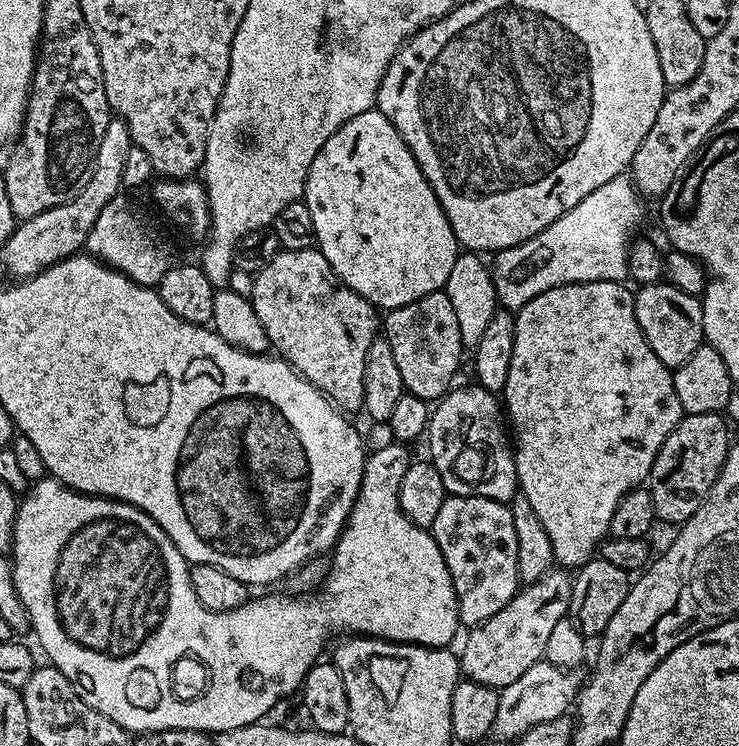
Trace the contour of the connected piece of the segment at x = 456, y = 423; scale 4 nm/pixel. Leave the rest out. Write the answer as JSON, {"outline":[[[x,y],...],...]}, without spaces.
{"outline":[[[475,382],[469,384],[469,388],[453,387],[431,409],[427,455],[438,474],[442,474],[445,493],[510,502],[518,493],[516,457],[502,419],[501,401],[497,393],[487,392]]]}

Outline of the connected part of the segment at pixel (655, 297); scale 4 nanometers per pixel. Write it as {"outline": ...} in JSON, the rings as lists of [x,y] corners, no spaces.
{"outline":[[[661,282],[659,284],[643,285],[635,293],[636,317],[638,326],[654,354],[670,370],[679,368],[694,350],[705,343],[704,338],[704,309],[697,297],[678,290],[675,284]]]}

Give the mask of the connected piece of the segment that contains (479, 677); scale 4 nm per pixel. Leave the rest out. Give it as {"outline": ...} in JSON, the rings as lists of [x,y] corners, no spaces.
{"outline":[[[562,570],[548,571],[536,582],[519,589],[515,598],[492,618],[475,625],[458,652],[461,673],[480,685],[499,690],[543,659],[546,642],[555,625],[569,613],[568,601],[572,597],[573,579],[566,575]]]}

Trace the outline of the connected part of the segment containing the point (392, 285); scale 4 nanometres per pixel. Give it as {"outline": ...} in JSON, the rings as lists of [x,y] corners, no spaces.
{"outline":[[[378,110],[363,112],[354,118],[350,118],[328,139],[326,146],[322,146],[322,150],[318,150],[304,183],[302,199],[307,204],[310,215],[314,218],[315,247],[332,267],[332,272],[336,275],[337,281],[345,284],[350,290],[357,292],[362,298],[366,298],[369,302],[375,304],[377,309],[391,310],[401,308],[426,294],[441,291],[447,285],[450,278],[450,269],[454,266],[458,255],[456,235],[442,210],[442,206],[438,202],[438,198],[434,194],[434,190],[430,186],[430,182],[426,182],[426,178],[422,174],[414,154],[410,154],[410,146],[406,146],[406,142],[398,134],[398,130],[394,130],[394,126]]]}

